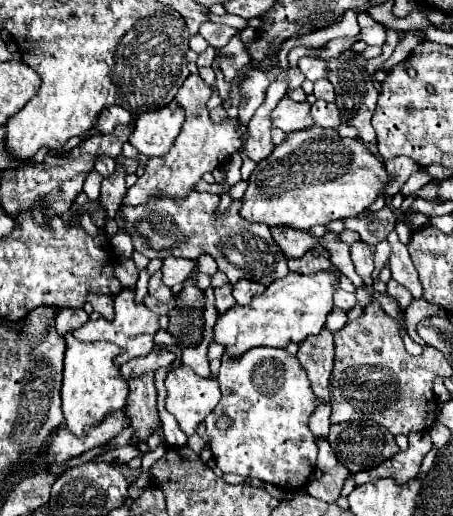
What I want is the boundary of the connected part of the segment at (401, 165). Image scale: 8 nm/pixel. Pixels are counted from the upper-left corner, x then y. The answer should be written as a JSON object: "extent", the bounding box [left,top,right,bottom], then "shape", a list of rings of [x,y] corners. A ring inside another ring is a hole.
{"extent":[384,156,420,205],"shape":[[[399,156],[390,161],[384,161],[384,165],[391,178],[393,178],[387,185],[385,194],[386,205],[389,205],[394,194],[400,191],[403,184],[420,167],[414,160],[406,156]]]}

